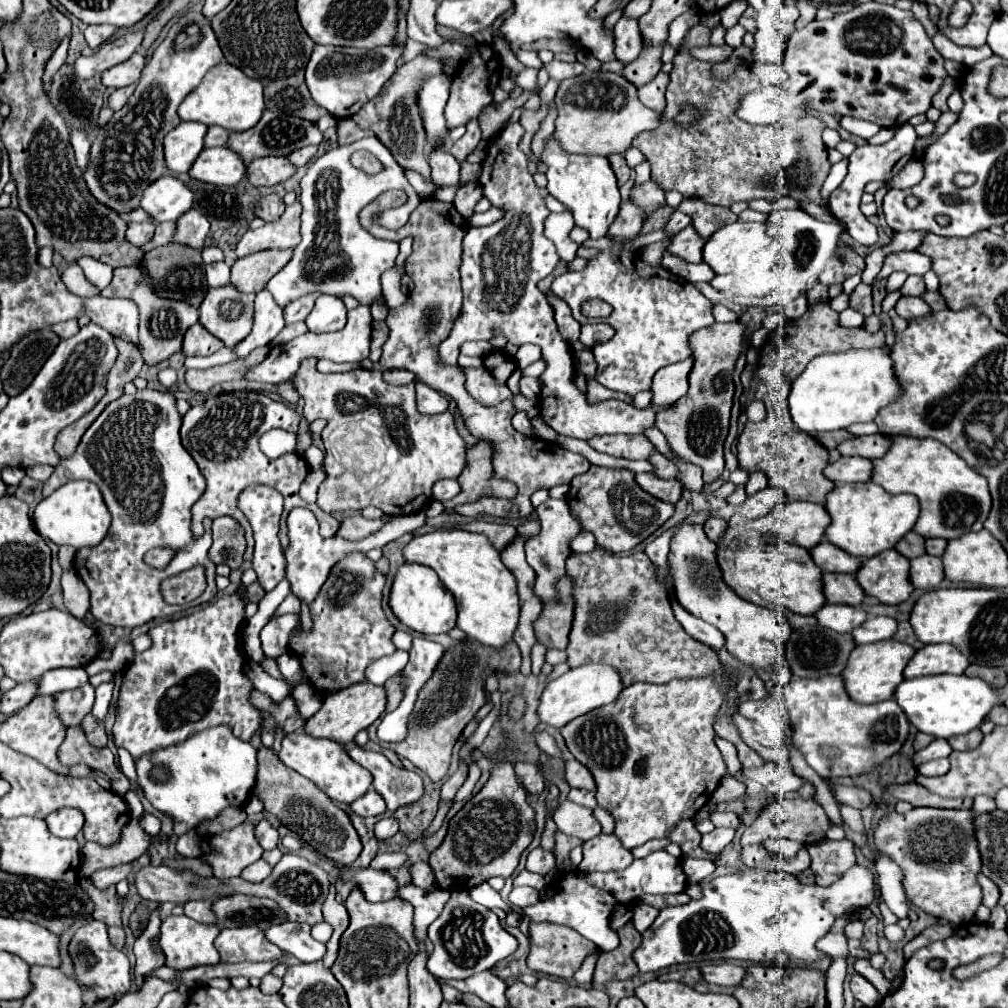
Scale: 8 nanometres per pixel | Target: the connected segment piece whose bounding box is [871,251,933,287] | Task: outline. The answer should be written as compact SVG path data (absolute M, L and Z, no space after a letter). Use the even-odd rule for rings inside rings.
M901 251L901 253L893 253L887 257L883 269L871 281L871 287L875 287L875 283L887 279L893 271L905 271L905 273L915 273L915 275L925 275L931 269L933 261L927 255L921 255L919 251Z

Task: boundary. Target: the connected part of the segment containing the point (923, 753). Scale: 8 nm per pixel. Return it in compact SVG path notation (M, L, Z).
M935 739L929 747L925 747L925 749L921 749L921 751L915 753L915 757L913 757L913 765L919 767L921 763L927 763L927 761L931 761L931 759L937 759L937 757L949 757L949 753L951 753L949 743L947 743L945 739Z

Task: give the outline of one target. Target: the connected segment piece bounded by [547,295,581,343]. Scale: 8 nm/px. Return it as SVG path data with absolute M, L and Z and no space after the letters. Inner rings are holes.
M547 295L547 299L551 299L551 305L555 307L555 321L557 321L559 333L563 335L563 339L567 343L575 343L579 339L581 325L573 319L569 305L565 301L561 301L559 297L555 297L555 295Z

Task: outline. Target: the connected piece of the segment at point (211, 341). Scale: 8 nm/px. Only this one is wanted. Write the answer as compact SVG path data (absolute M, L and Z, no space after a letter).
M199 323L191 325L183 337L183 355L185 357L195 357L195 355L213 355L223 347L221 339L215 339L207 329L203 329Z

